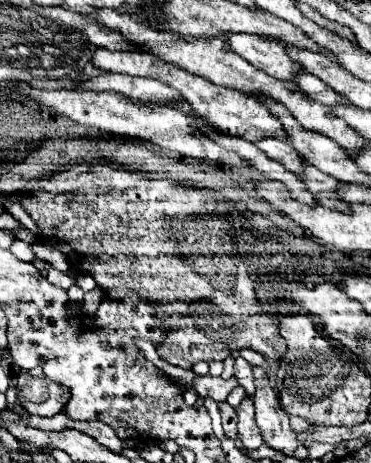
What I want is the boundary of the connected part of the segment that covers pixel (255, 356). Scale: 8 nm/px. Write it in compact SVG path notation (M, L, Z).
M240 350L240 356L242 356L242 358L246 358L252 366L260 366L260 368L264 368L264 370L266 370L266 374L270 376L270 366L266 364L264 356L260 356L260 354L258 354L258 352L254 352L254 350Z

